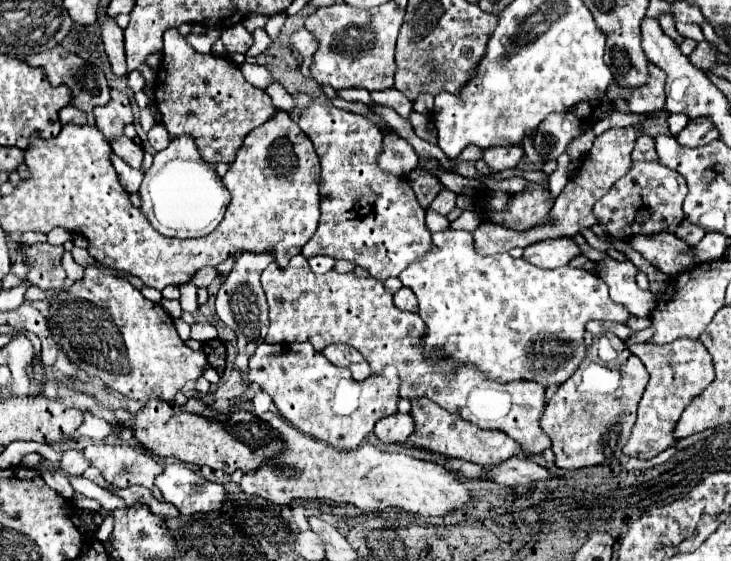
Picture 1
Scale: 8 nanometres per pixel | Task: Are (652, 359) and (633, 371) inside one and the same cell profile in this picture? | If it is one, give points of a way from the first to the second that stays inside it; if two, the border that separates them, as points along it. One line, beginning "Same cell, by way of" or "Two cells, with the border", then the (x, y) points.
Two cells, with the border (616, 336), (621, 341), (624, 341), (624, 344), (634, 356), (640, 358), (649, 374), (647, 389), (638, 404), (637, 411)

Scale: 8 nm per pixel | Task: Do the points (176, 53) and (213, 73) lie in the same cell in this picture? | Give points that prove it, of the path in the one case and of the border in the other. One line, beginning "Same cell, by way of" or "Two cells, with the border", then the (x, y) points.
Same cell, by way of (196, 62)

